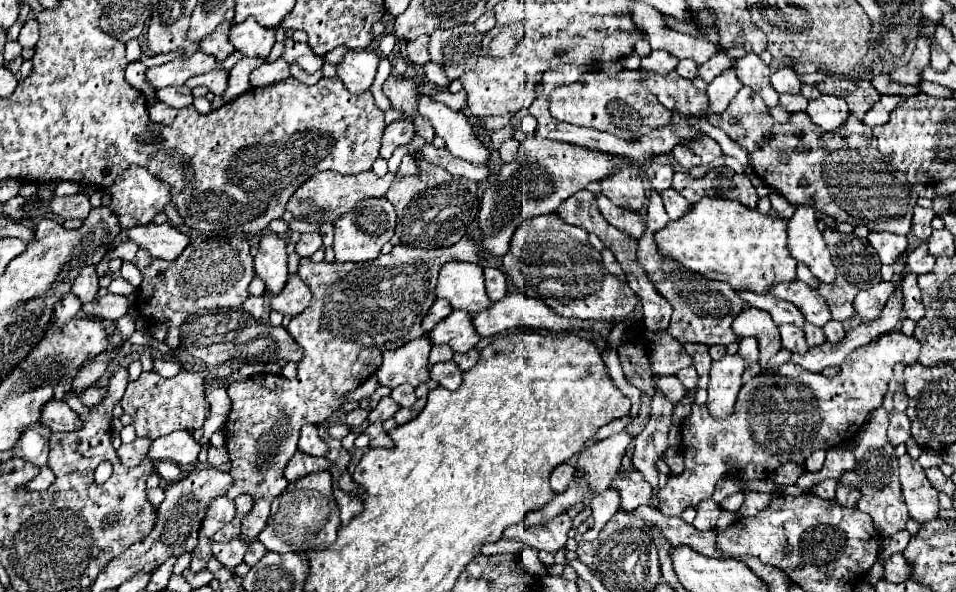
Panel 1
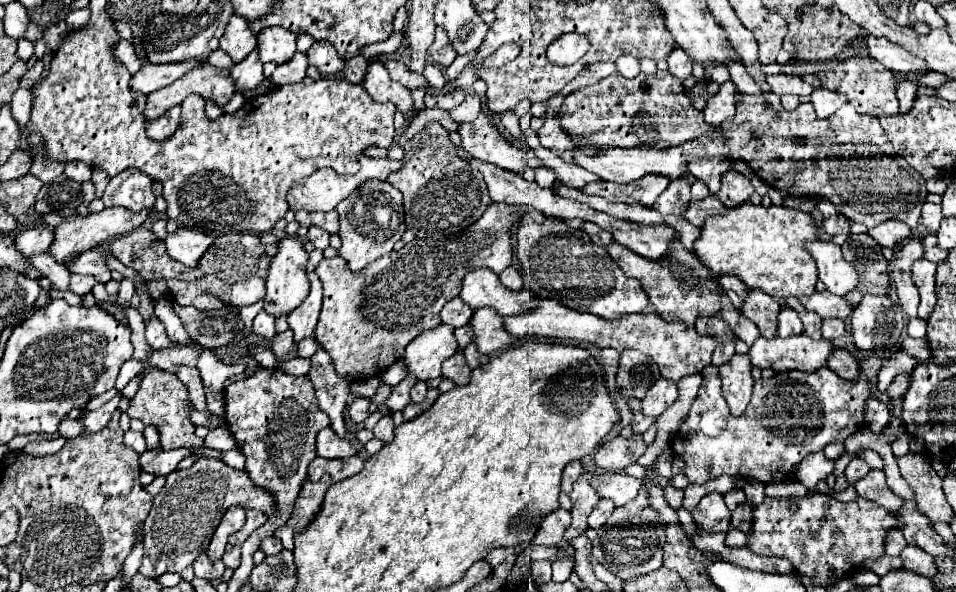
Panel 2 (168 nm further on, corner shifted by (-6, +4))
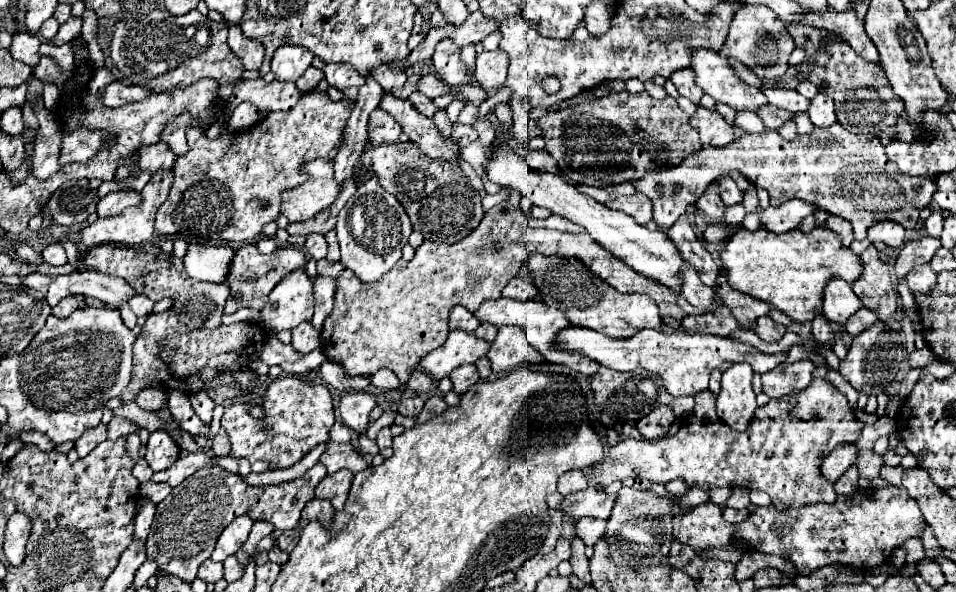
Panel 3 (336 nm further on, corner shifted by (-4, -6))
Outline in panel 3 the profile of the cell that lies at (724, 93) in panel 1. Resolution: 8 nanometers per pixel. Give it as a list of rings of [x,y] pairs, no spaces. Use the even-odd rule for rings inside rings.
[[[698,108],[692,116],[690,116],[690,126],[698,130],[700,134],[700,142],[704,146],[726,146],[734,140],[734,132],[732,126],[718,114],[718,112],[710,112],[706,108]]]

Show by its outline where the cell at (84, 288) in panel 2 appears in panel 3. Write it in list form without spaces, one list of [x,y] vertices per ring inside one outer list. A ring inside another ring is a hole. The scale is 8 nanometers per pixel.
[[[66,296],[64,300],[60,300],[60,302],[52,308],[52,314],[54,314],[56,318],[68,318],[76,308],[78,308],[76,298],[74,298],[74,296]]]

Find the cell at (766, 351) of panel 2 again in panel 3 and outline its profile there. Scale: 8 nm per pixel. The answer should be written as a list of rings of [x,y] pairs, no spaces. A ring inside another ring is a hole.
[[[808,360],[794,362],[794,364],[780,364],[776,370],[770,370],[768,374],[762,374],[762,388],[764,394],[770,398],[782,398],[792,392],[804,390],[812,382],[812,370],[814,364]]]

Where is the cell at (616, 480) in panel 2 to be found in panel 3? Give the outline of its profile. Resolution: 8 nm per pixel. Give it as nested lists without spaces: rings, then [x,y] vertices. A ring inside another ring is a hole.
[[[588,486],[586,490],[580,490],[576,494],[568,494],[560,508],[564,514],[572,516],[572,518],[584,518],[584,516],[590,516],[590,518],[608,518],[608,514],[612,512],[612,506],[614,506],[614,496],[606,494],[606,492],[600,492],[598,488],[594,486]]]

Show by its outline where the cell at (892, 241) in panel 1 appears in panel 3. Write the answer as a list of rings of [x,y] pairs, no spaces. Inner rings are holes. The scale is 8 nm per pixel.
[[[884,220],[884,222],[876,222],[868,228],[868,238],[872,242],[884,242],[890,248],[900,248],[904,244],[904,234],[906,230],[892,220]]]

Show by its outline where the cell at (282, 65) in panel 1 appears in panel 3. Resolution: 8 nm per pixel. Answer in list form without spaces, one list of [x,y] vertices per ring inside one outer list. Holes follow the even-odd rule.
[[[310,66],[306,72],[304,72],[304,76],[300,78],[300,80],[296,80],[296,86],[300,86],[302,90],[306,90],[306,92],[310,92],[310,90],[314,90],[316,86],[318,86],[318,82],[324,78],[324,72],[322,70],[318,70],[318,68],[314,68],[314,66]]]

